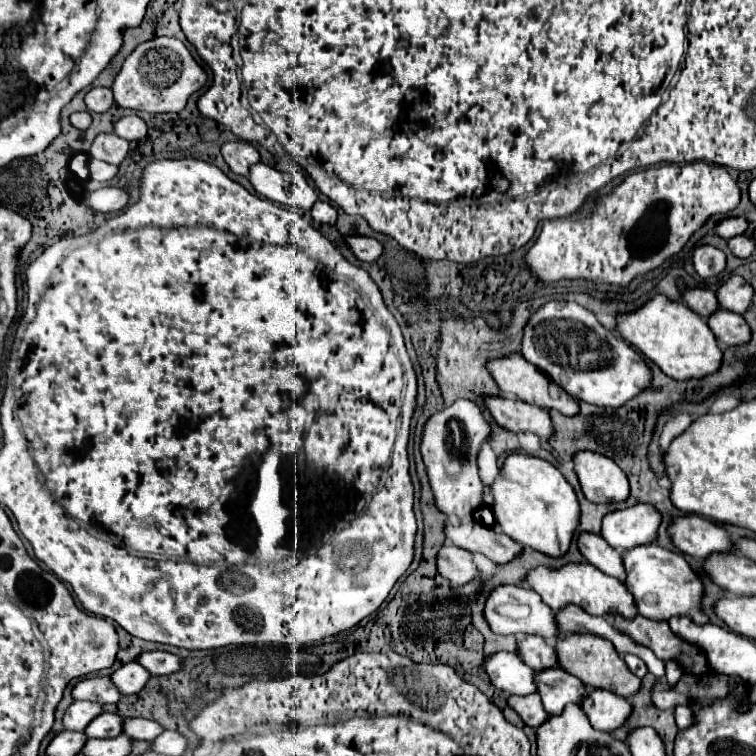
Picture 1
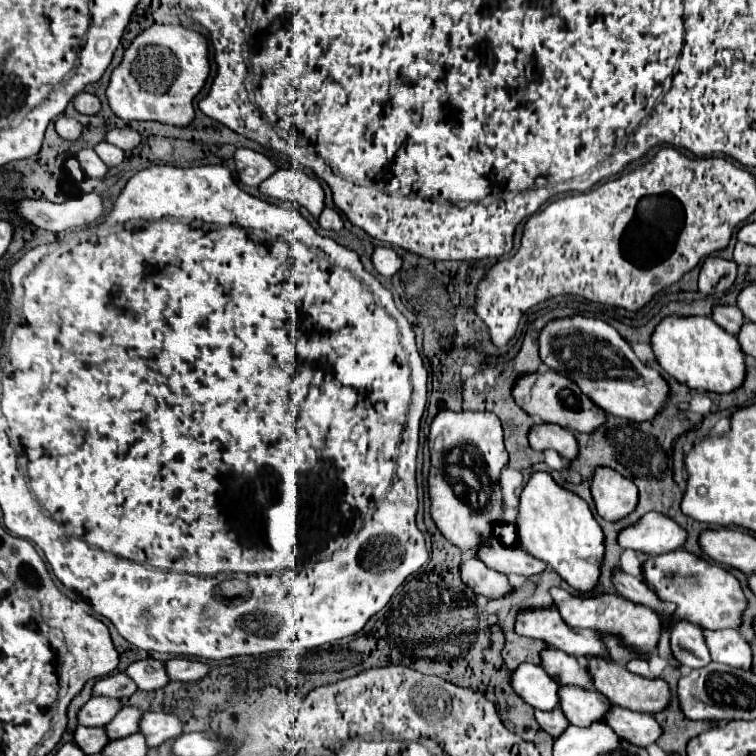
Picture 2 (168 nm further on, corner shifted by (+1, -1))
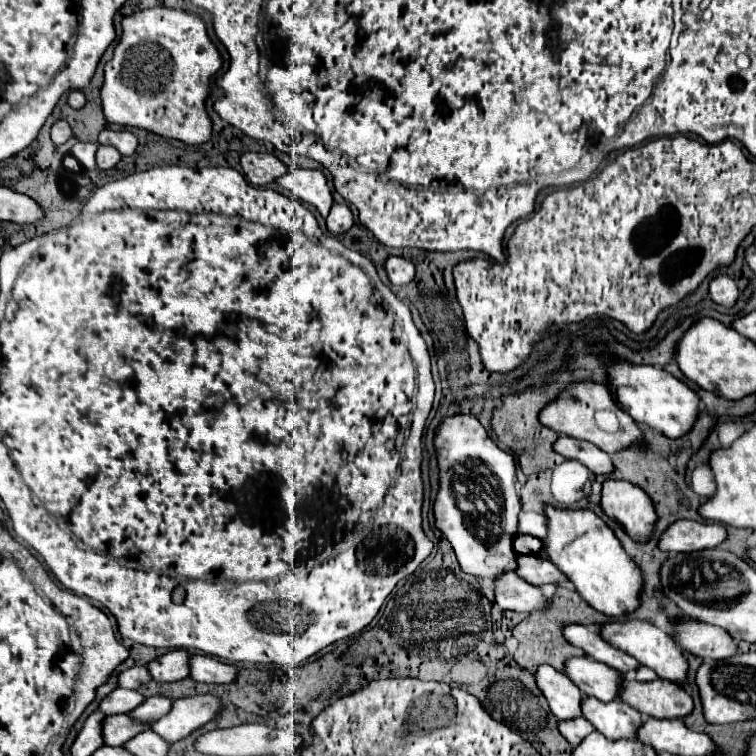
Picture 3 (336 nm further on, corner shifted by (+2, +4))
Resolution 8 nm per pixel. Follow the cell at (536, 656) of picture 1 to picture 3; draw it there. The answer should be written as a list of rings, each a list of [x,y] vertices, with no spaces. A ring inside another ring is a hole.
[[[571,657],[565,663],[565,675],[585,693],[599,701],[611,701],[617,697],[621,675],[589,657]]]

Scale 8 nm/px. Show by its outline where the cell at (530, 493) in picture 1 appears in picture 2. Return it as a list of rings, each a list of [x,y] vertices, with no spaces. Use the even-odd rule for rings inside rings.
[[[536,472],[530,476],[520,496],[520,514],[516,524],[520,546],[528,554],[552,566],[576,592],[586,596],[596,590],[606,550],[604,532],[580,496],[560,488],[550,474]]]

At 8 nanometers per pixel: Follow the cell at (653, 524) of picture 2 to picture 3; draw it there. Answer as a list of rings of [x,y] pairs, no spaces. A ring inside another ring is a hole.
[[[681,519],[669,525],[657,543],[661,551],[699,551],[705,547],[717,547],[725,539],[725,527],[721,523],[699,523]]]

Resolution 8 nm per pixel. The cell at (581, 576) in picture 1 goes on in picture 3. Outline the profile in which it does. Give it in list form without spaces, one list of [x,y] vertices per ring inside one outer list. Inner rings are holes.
[[[611,619],[611,621],[605,621],[605,623],[597,623],[597,631],[613,647],[633,655],[641,665],[651,667],[659,677],[669,679],[669,681],[683,681],[685,679],[687,659],[685,659],[683,651],[675,645],[675,641],[669,633],[655,627],[653,623],[639,621],[639,619],[631,619],[631,621],[613,621]]]

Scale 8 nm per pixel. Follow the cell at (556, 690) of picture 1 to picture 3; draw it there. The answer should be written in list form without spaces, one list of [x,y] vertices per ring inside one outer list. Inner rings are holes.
[[[587,697],[581,703],[581,713],[607,739],[635,739],[635,729],[647,719],[647,715],[625,705],[619,697],[609,703]]]

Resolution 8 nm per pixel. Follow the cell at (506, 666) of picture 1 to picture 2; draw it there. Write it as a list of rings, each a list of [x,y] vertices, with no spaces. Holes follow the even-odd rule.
[[[522,664],[512,674],[512,684],[518,696],[522,696],[530,706],[550,712],[560,706],[558,682],[546,674],[542,666]]]

